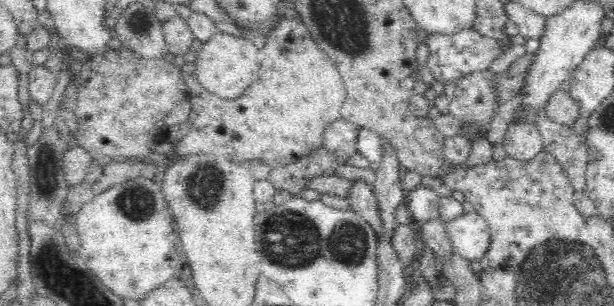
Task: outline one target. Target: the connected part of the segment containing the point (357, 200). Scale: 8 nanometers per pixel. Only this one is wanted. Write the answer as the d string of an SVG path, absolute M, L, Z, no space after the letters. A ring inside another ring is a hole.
M363 180L353 182L347 197L351 208L374 229L378 242L386 236L383 218L379 213L379 203L374 195L373 185Z

